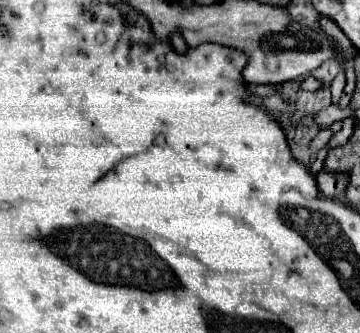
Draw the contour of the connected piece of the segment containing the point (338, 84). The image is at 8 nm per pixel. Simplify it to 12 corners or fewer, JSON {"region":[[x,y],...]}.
{"region":[[338,74],[329,84],[332,104],[340,102],[344,90],[344,74]]}

